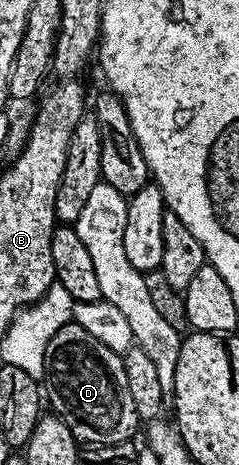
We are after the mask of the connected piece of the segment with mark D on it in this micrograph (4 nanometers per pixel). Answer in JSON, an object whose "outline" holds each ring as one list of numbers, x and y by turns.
{"outline":[[71,320,70,323,67,324,64,328,60,328,60,332,56,332,56,336,52,336,52,340,48,340,48,348,46,349,46,376,44,379,44,390,48,395,48,406,53,413,57,414,60,420,64,420,64,424,68,424,68,432,72,432,72,436,74,439,80,443,85,444,86,446,103,446,104,444,120,444,121,442,131,441,135,436,134,433,139,433,140,430,140,419,138,417,138,413,136,412,136,404,132,404,132,396,128,393,128,376,124,372,124,364,122,363,122,355,117,354,116,352,112,352,112,348,104,348,104,344,100,344,100,340,96,340,96,336,90,335,89,332,84,332,84,328,80,328,80,324]]}

